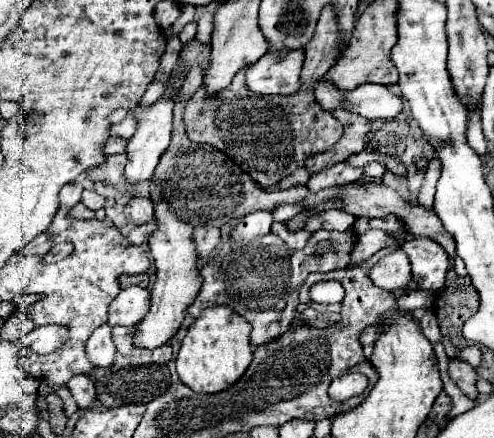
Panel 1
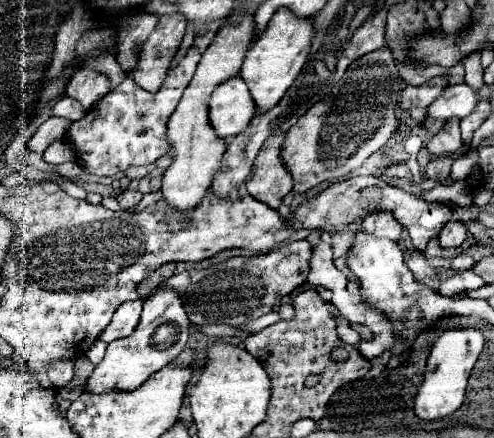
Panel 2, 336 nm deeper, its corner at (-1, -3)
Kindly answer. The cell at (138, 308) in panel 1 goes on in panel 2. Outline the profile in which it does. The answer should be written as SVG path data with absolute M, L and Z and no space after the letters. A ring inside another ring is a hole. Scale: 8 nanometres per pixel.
M132 300L132 302L122 302L114 316L112 322L104 328L104 332L98 336L102 342L110 344L118 338L126 338L134 332L134 328L138 326L140 320L140 312L142 312L142 300Z

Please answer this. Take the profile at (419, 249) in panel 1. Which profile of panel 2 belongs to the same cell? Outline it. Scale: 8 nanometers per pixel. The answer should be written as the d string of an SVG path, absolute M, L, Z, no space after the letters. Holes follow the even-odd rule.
M450 220L450 222L444 224L438 240L440 240L442 248L458 248L458 246L464 244L466 236L468 236L466 226L462 222L458 222L458 220Z

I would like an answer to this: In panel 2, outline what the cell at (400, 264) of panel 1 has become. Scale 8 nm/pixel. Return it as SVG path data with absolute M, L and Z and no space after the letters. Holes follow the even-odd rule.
M374 212L374 214L366 216L362 220L360 228L362 228L362 232L366 232L370 236L390 238L394 242L398 242L402 236L402 226L388 212Z

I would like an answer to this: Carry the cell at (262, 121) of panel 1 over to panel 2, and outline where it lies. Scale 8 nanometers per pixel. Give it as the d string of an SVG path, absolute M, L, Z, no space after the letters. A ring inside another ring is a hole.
M286 132L270 136L266 144L260 148L252 176L246 180L246 190L252 198L268 204L270 208L278 208L282 198L292 190L294 182L290 180L290 172L282 166L282 140Z

